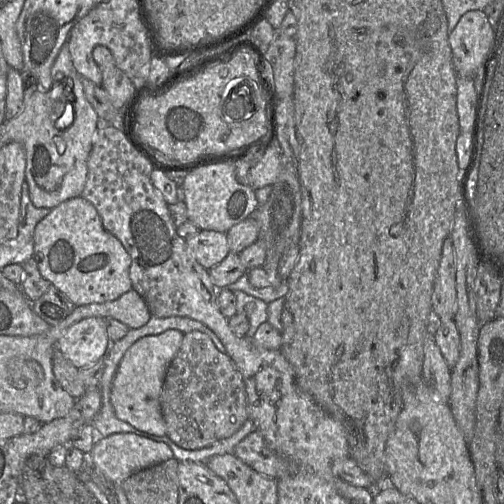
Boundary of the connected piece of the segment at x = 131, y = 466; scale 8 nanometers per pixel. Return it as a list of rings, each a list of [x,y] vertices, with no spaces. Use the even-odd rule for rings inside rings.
[[[116,433],[99,437],[89,454],[86,454],[94,471],[112,483],[122,483],[132,474],[174,458],[169,446],[133,433]]]

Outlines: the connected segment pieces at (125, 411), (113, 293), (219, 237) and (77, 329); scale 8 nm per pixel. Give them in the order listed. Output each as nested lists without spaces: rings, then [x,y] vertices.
[[[167,330],[158,335],[140,338],[125,352],[111,388],[111,404],[118,419],[137,430],[155,436],[166,436],[160,395],[166,372],[181,347],[183,337],[184,334],[178,330]]]
[[[81,196],[59,204],[37,223],[34,232],[33,258],[42,277],[64,293],[76,307],[111,302],[132,290],[129,254],[121,242],[104,229],[95,207]]]
[[[200,230],[186,239],[189,252],[206,270],[221,263],[230,253],[226,233]]]
[[[90,317],[71,325],[59,339],[57,349],[77,369],[82,369],[102,360],[111,343],[106,321]]]

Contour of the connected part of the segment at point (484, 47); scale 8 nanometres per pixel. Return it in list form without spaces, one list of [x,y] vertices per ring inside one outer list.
[[[470,10],[464,13],[448,35],[452,53],[452,63],[457,76],[473,78],[480,68],[484,68],[496,45],[496,28],[484,11]]]

